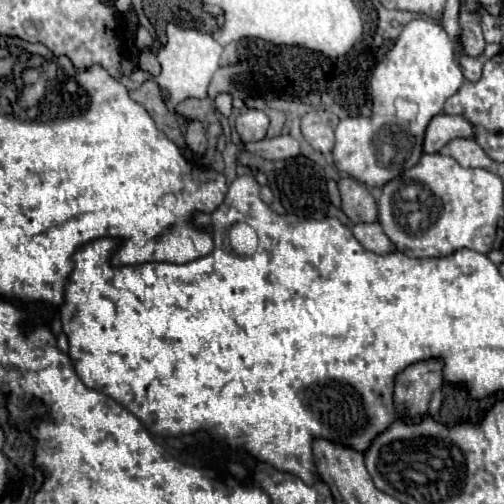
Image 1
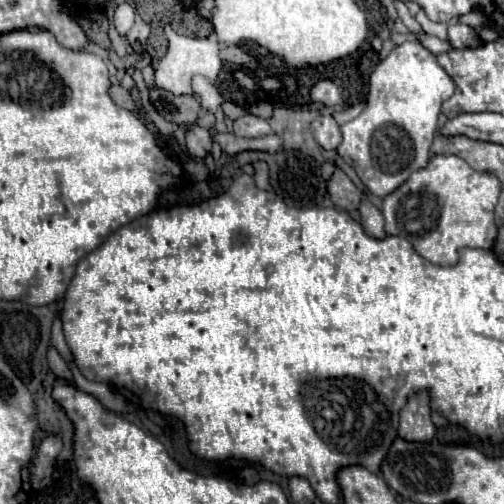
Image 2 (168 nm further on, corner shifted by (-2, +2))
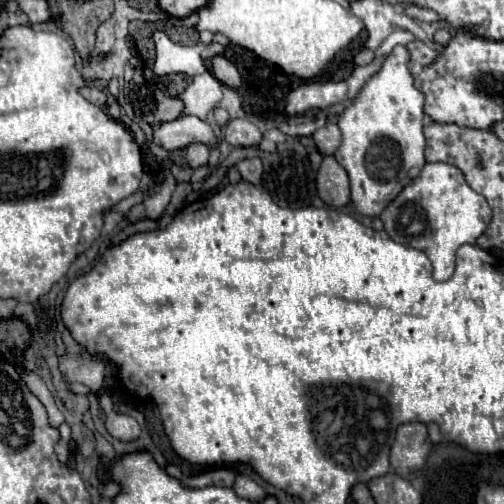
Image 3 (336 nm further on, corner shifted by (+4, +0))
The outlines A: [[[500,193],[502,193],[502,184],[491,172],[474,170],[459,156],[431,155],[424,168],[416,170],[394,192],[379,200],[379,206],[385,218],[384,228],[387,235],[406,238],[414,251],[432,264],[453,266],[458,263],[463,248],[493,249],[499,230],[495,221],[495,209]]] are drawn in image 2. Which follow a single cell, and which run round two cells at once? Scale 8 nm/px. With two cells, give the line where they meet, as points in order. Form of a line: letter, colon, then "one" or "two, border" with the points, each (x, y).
A: one

